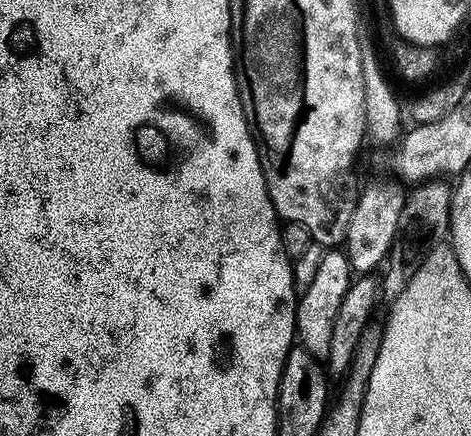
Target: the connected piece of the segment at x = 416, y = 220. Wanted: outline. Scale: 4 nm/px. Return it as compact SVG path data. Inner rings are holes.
M436 177L412 186L406 192L404 208L401 209L398 236L392 241L390 251L385 260L385 268L387 272L381 275L381 295L387 301L393 301L397 297L401 297L401 293L405 293L405 285L409 285L409 281L413 279L417 273L417 269L425 261L425 257L429 257L429 253L435 250L448 238L451 229L451 197L453 194L452 184L444 181L442 178Z

